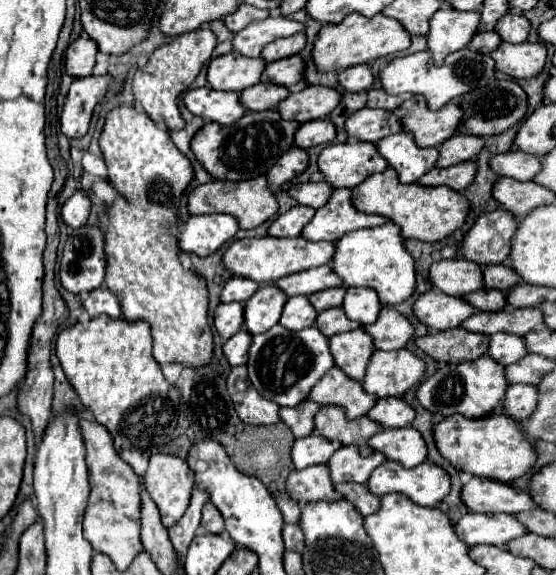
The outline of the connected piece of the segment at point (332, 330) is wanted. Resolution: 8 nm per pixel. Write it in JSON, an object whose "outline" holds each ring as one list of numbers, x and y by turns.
{"outline":[[329,308,329,310,323,310,319,312,317,320,315,320,315,326,319,330,323,330,323,334,329,338,329,336,335,336,339,332,349,332,349,330,355,330,359,328,357,322,351,322,343,308]]}

